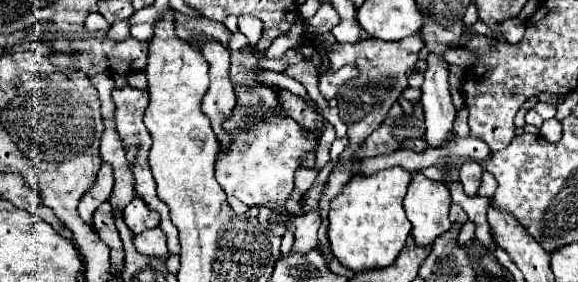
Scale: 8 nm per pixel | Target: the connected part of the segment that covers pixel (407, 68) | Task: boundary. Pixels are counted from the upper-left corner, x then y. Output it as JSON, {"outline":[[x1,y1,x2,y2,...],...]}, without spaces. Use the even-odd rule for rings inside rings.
{"outline":[[407,36,405,40,399,42,381,42,381,40,361,40,355,44,333,44,329,46,329,62,331,68,337,70,345,64,355,64,359,66,359,76,355,80,349,80,347,84,343,84,341,92,337,92,337,100,339,100,339,116,341,120,347,124,347,134,349,134,349,146,345,148,345,152,339,156,341,166,335,168,329,174,329,180,325,184,325,192,319,200,321,206,321,218,323,224,319,228,319,242,321,242,321,254,325,256,325,260,331,260,331,250,329,250,329,242,327,242,327,212,329,212,329,202,341,192,341,188,351,180,351,176,357,172,357,168,353,168,353,152,357,150,357,146,381,124,381,120,385,118,385,114,389,112,389,108,399,100,401,92,407,88,407,76,413,72,413,66,417,62,417,54,423,48,421,38,415,36],[385,82,385,84,381,84]]}

